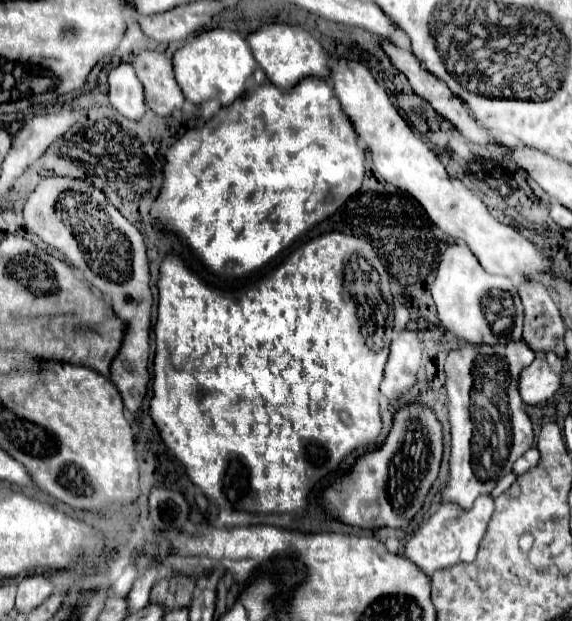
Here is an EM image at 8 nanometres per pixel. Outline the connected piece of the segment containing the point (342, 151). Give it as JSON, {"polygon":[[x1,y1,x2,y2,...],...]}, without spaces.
{"polygon":[[309,76,309,78,301,80,297,86,293,86,293,90,279,90,277,86,273,86,269,82,263,86,251,86,245,92,245,96,239,96,231,106,221,108,201,128,193,128,181,136,169,148,169,152,165,156,163,174,165,174,165,178,163,178,159,198,153,202,153,208,151,208,153,224,159,228,167,228,167,230,177,232,181,236,181,240,187,246,191,246,193,254,201,260,201,264,205,264,205,268,209,272,213,272,215,276,221,276,221,278,235,280,235,278,247,278,253,272,267,266,281,252,285,252,299,236,303,236,307,230,311,230,321,220,329,218,341,204,345,204,347,198,353,196,361,188,361,182,365,176,365,150,359,148,357,132,355,132,349,116,341,110,341,104,339,104,333,88,329,86,329,82,325,78]]}

